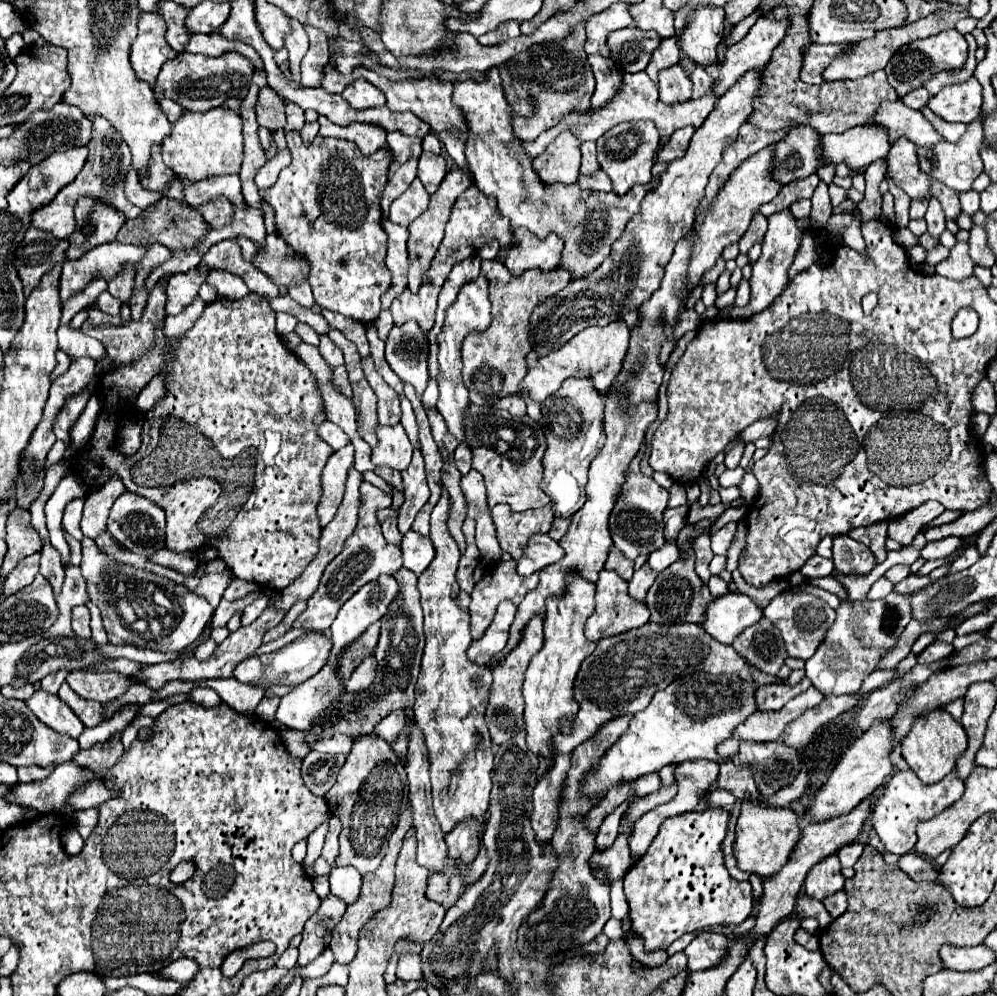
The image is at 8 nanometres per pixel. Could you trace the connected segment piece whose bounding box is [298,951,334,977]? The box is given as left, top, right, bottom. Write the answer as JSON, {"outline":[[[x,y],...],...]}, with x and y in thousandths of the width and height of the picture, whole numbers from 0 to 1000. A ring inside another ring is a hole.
{"outline":[[[325,955],[321,961],[317,961],[307,973],[301,973],[299,977],[303,979],[303,981],[325,981],[327,977],[329,977],[329,973],[333,971],[333,967],[335,967],[335,961],[333,961],[333,957],[331,955]]]}

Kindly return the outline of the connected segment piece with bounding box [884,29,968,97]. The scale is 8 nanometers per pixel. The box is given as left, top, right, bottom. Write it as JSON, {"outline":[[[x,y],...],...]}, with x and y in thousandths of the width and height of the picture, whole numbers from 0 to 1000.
{"outline":[[[945,31],[937,37],[931,37],[927,41],[917,41],[913,45],[907,45],[905,49],[901,49],[901,53],[895,57],[895,61],[889,65],[889,75],[893,85],[901,91],[903,97],[907,97],[907,93],[913,93],[919,87],[927,87],[927,81],[931,81],[931,77],[937,77],[939,73],[947,71],[957,71],[957,69],[965,69],[967,61],[971,59],[971,43],[969,39],[959,31]]]}

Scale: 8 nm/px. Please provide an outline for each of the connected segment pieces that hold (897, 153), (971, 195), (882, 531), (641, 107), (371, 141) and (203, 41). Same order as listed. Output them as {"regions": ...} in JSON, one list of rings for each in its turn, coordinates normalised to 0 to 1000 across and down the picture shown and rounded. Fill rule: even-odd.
{"regions":[[[[903,138],[893,154],[891,154],[891,176],[899,180],[899,184],[907,190],[907,194],[913,200],[927,200],[931,198],[931,190],[935,184],[935,178],[927,174],[921,166],[919,158],[919,144],[911,142],[909,138]]],[[[971,192],[971,194],[963,194],[963,202],[965,202],[965,212],[971,216],[977,216],[983,208],[983,196],[979,192]]],[[[889,523],[871,527],[871,529],[861,529],[861,531],[853,533],[853,539],[863,541],[867,547],[873,547],[873,551],[877,551],[877,555],[879,555],[881,565],[885,565],[889,561],[889,541],[891,541],[889,529],[891,529]]],[[[628,73],[626,79],[624,79],[624,89],[622,93],[602,111],[598,113],[576,113],[576,117],[570,117],[566,119],[564,123],[560,123],[556,130],[552,132],[546,132],[542,134],[542,138],[534,144],[526,144],[526,150],[532,158],[540,158],[550,144],[554,144],[566,130],[574,130],[584,142],[598,142],[602,140],[608,132],[612,132],[614,128],[618,128],[620,123],[628,123],[628,121],[640,121],[640,119],[652,119],[658,123],[658,130],[662,132],[664,138],[670,138],[670,134],[674,134],[676,130],[682,130],[682,128],[688,128],[688,126],[694,126],[694,128],[702,128],[706,123],[706,119],[710,117],[710,113],[716,109],[716,103],[718,103],[718,97],[716,95],[706,95],[704,99],[694,99],[690,103],[684,103],[684,105],[666,105],[662,99],[660,99],[660,85],[646,73]]],[[[319,117],[321,123],[321,136],[327,138],[341,138],[355,142],[363,152],[379,152],[387,148],[387,132],[379,126],[367,126],[367,123],[355,123],[353,128],[341,128],[331,123],[327,117]]],[[[219,33],[191,35],[191,41],[189,41],[189,45],[185,45],[185,51],[197,51],[197,53],[203,53],[207,57],[221,57],[229,51],[237,51],[237,53],[249,57],[255,63],[257,71],[261,71],[261,65],[263,65],[261,55],[251,45],[241,43],[241,41],[227,41]]]]}

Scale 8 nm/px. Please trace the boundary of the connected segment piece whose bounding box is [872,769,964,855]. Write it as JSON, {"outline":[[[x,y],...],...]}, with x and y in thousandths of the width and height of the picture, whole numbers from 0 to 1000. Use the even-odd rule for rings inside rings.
{"outline":[[[913,772],[901,774],[891,782],[887,796],[879,802],[879,808],[875,812],[875,830],[893,856],[899,856],[899,858],[913,856],[919,848],[919,828],[951,812],[957,804],[965,800],[965,796],[967,796],[967,786],[961,782],[959,774],[951,776],[945,784],[937,788],[925,786],[919,780],[919,776]]]}

